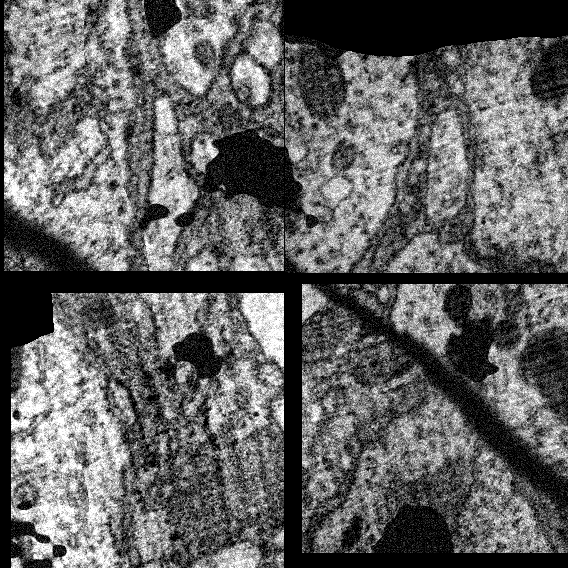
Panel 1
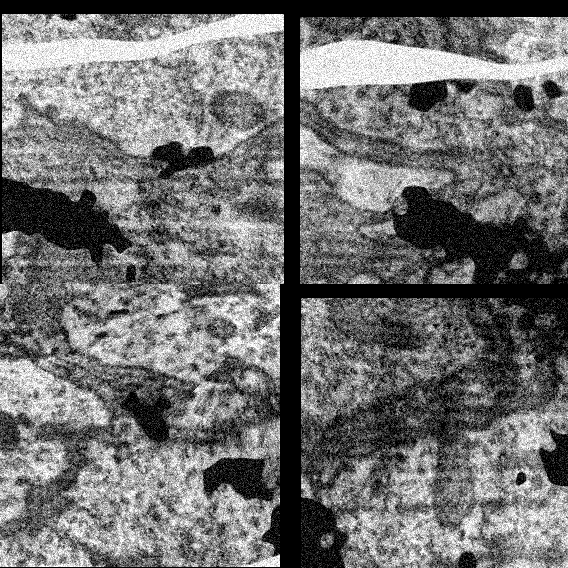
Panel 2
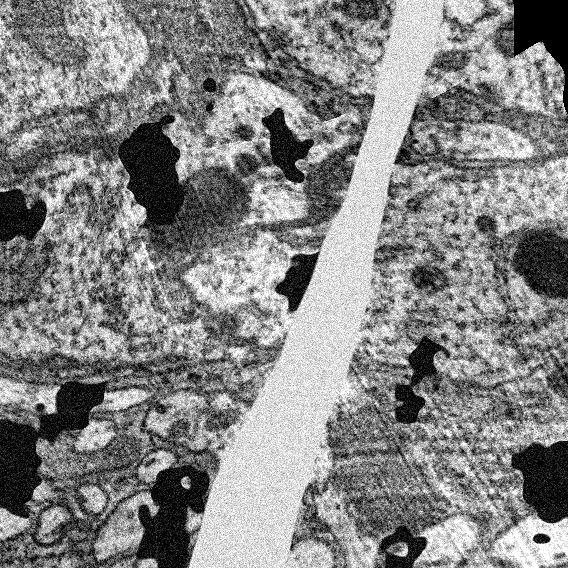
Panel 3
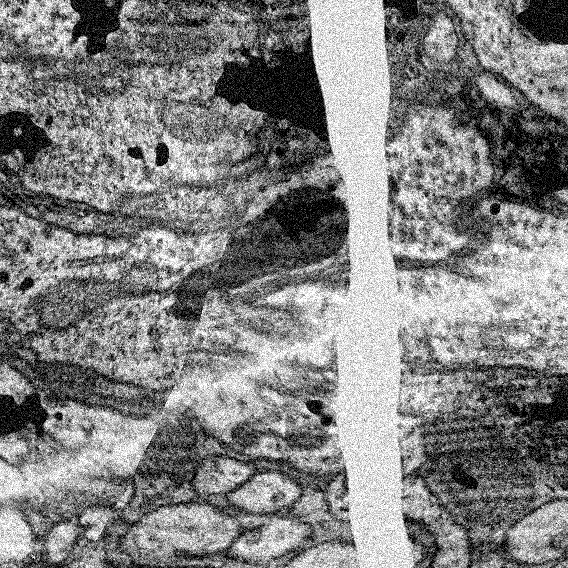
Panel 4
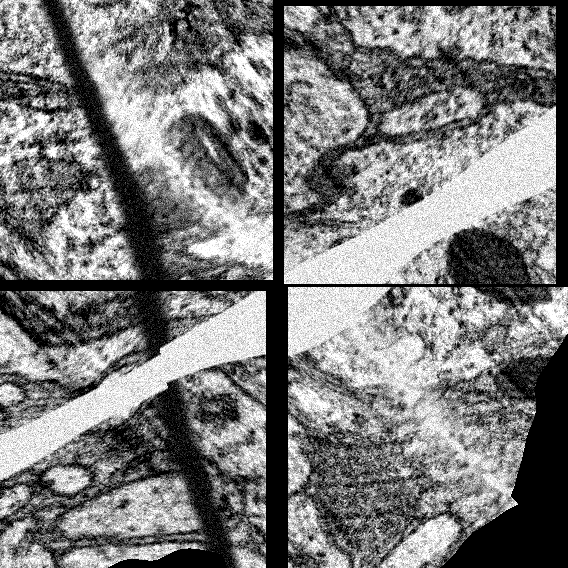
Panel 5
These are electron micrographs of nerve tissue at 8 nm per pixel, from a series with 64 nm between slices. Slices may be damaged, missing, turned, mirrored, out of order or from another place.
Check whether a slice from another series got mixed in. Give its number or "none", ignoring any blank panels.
none

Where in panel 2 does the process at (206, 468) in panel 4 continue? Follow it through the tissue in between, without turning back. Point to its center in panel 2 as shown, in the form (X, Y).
(452, 276)

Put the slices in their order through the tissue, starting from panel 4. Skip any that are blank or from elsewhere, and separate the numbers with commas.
4, 5, 3, 1, 2

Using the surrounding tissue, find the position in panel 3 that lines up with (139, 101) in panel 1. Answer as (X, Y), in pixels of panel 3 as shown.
(136, 380)

